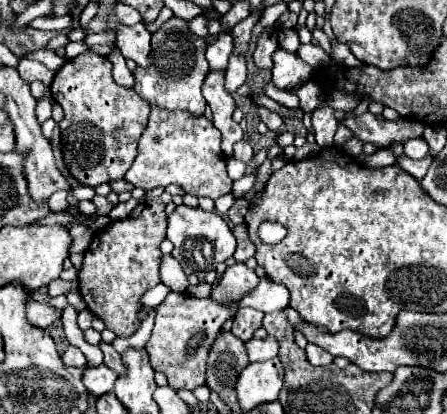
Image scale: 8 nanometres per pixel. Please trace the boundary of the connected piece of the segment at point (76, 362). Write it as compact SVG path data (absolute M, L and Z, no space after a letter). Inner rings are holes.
M68 347L66 351L64 351L64 355L62 355L62 361L68 365L68 367L86 367L86 357L84 357L84 353L78 349L78 347Z

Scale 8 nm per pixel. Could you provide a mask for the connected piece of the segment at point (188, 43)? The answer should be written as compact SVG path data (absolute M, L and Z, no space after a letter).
M178 17L168 19L154 35L152 35L152 65L148 67L136 67L132 71L134 75L134 91L148 103L158 109L176 111L184 109L194 117L204 115L204 97L200 93L200 87L208 75L208 61L204 59L206 41L188 29L188 21L182 21Z

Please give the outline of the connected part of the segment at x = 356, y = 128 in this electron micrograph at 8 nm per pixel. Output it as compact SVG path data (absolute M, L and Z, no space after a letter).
M370 111L362 115L346 113L342 119L342 125L346 125L354 133L354 137L362 139L364 143L374 143L380 147L388 147L394 141L404 143L406 139L420 137L424 133L424 123L416 119L388 121L384 117L372 115Z

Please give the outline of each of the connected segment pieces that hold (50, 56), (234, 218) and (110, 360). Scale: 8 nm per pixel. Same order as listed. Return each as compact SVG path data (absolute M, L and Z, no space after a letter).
M40 49L40 51L34 51L34 53L28 53L26 57L30 57L30 59L34 59L34 61L40 61L40 63L44 63L52 73L56 73L64 63L66 63L66 59L62 59L62 57L58 57L54 51L48 51L48 49Z
M236 199L234 205L230 207L228 211L228 219L234 223L234 225L240 225L244 223L244 215L248 213L248 201L246 199Z
M100 343L100 349L104 351L104 365L110 367L118 377L120 377L120 375L126 375L124 361L122 361L122 357L114 351L114 347L112 347L110 343Z

